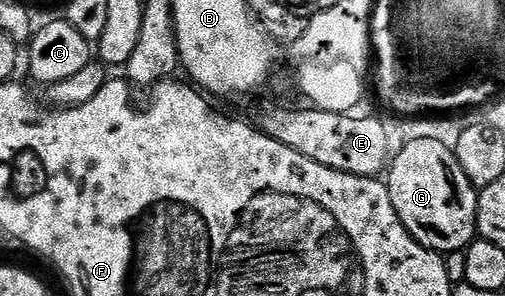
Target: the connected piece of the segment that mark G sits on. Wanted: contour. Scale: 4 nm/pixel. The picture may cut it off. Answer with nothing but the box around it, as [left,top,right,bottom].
[385,139,479,255]

